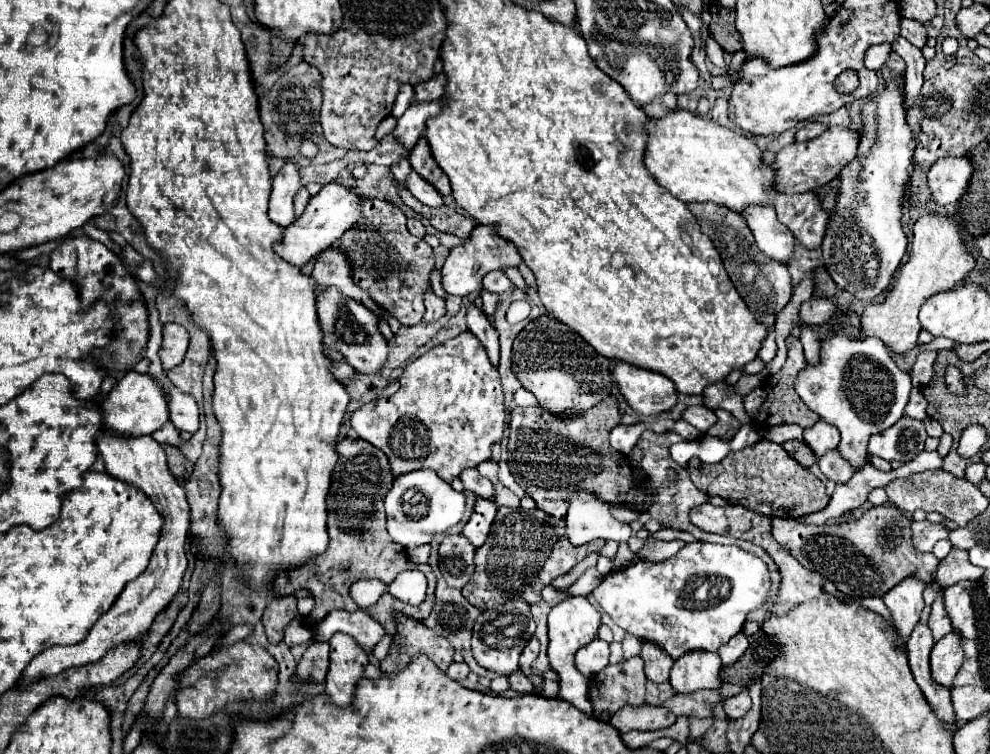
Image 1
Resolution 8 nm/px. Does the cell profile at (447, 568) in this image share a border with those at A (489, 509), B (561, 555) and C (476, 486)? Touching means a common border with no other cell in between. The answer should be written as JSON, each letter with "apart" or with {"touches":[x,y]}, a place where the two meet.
{"A":{"touches":[468,540]},"B":{"touches":[473,569]},"C":"apart"}

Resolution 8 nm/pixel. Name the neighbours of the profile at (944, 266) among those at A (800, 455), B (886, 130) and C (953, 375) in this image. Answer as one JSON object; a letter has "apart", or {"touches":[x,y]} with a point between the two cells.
{"A":"apart","B":{"touches":[892,277]},"C":"apart"}

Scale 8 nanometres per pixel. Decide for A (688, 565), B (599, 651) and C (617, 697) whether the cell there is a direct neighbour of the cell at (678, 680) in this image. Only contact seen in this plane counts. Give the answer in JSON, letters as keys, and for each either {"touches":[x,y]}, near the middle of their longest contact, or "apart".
{"A":{"touches":[695,651]},"B":"apart","C":"apart"}

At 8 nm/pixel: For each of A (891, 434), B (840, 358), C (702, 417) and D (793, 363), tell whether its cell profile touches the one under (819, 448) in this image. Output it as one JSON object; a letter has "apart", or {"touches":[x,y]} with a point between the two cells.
{"A":"apart","B":{"touches":[833,426]},"C":"apart","D":{"touches":[811,425]}}

